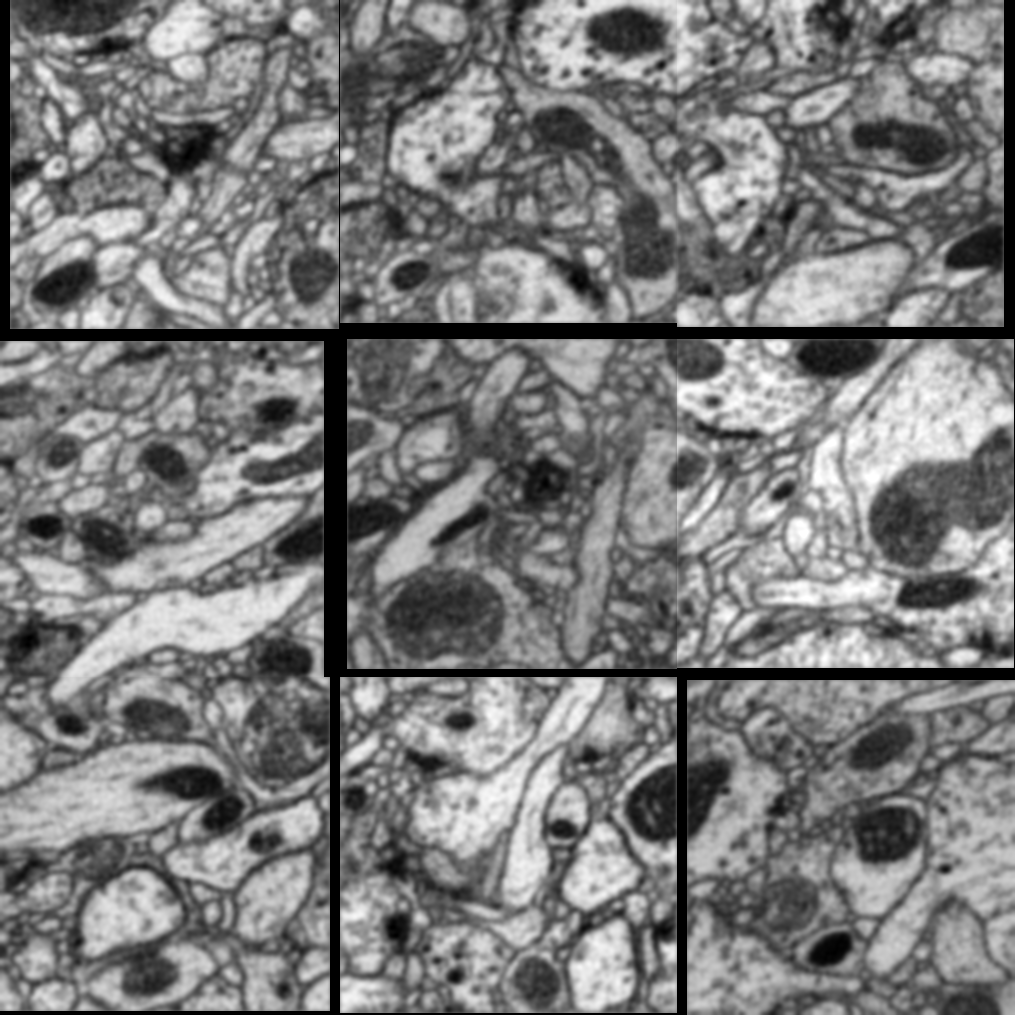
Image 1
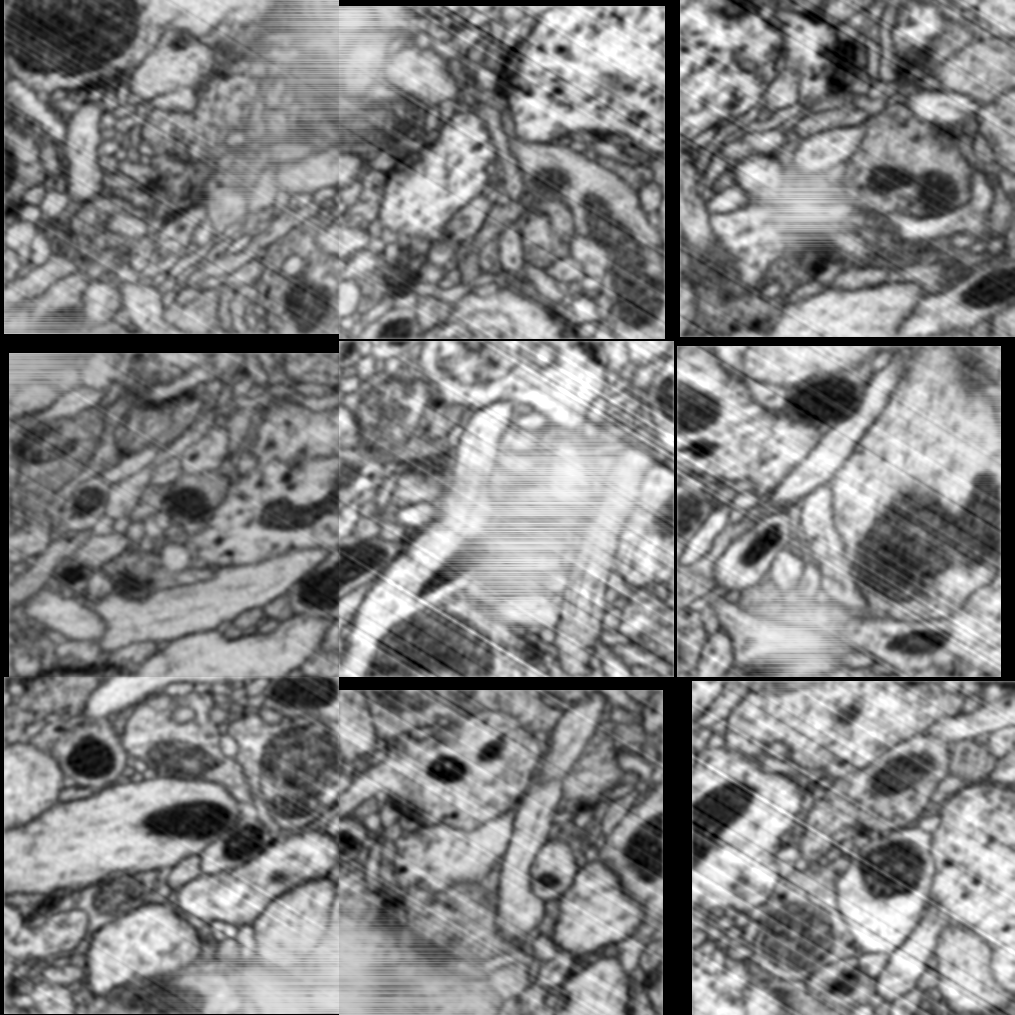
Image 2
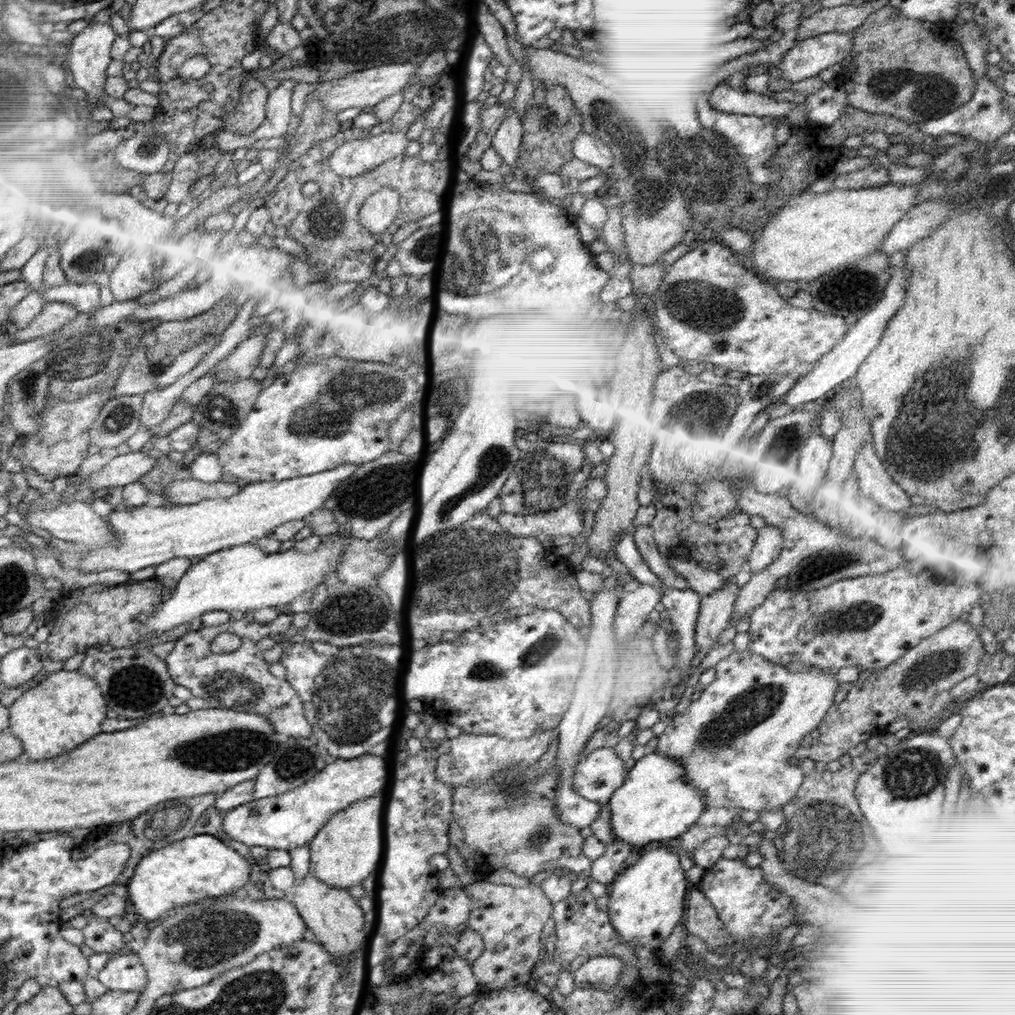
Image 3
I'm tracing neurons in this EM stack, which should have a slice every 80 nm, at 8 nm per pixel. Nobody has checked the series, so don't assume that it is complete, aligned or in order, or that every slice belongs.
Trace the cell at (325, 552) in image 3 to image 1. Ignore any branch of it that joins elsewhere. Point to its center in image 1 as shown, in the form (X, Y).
(213, 625)

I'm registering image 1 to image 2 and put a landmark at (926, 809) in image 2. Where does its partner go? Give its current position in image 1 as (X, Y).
(917, 777)

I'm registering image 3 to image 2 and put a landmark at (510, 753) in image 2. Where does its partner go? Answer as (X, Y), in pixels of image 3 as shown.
(558, 655)

